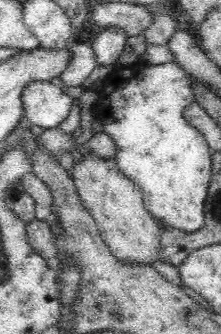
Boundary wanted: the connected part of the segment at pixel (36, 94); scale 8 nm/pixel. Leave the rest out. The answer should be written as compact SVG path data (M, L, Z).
M30 82L22 90L24 123L53 129L70 114L73 98L58 82Z

